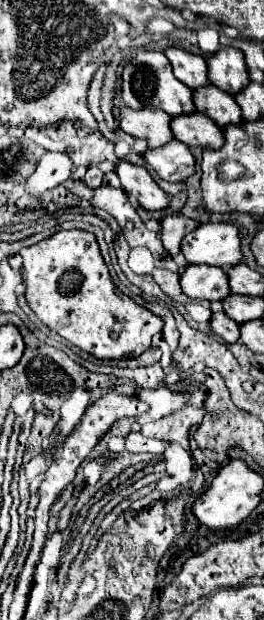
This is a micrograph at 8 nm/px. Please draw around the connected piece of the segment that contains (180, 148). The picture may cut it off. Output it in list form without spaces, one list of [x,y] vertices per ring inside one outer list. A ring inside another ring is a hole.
[[[171,140],[163,148],[147,150],[143,154],[147,164],[167,182],[185,182],[195,174],[195,158],[185,144],[179,140]]]

